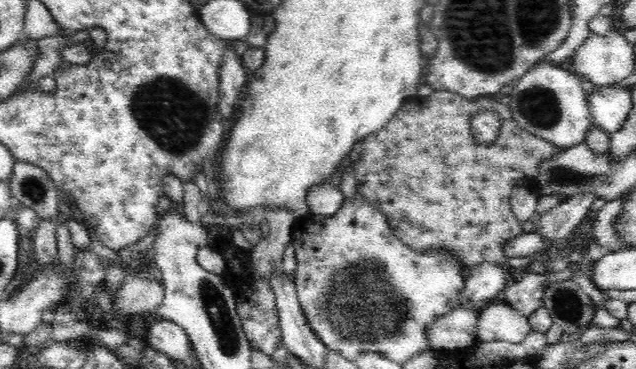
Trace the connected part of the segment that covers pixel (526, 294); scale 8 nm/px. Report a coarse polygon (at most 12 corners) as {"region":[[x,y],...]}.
{"region":[[529,272],[506,285],[500,300],[529,317],[544,306],[551,283],[571,279],[573,272]]}

